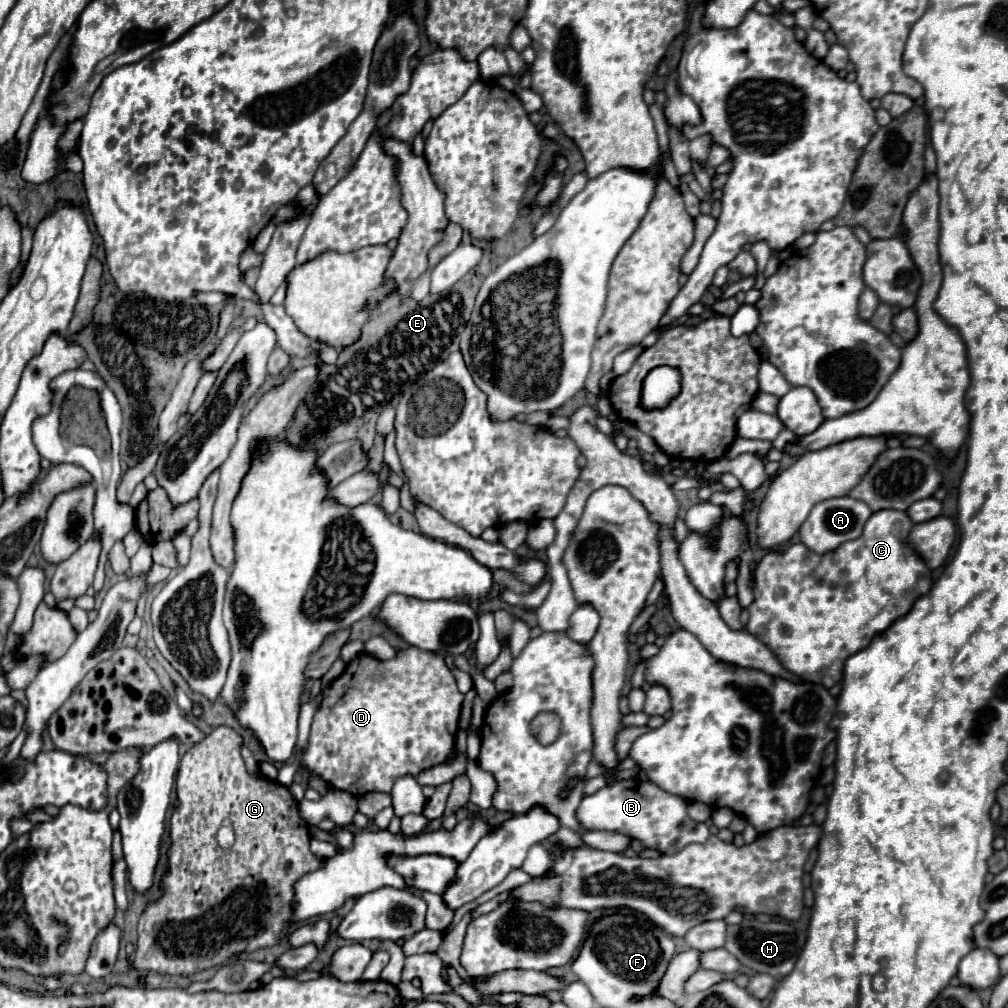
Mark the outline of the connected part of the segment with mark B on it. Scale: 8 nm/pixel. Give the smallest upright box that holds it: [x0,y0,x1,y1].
[576,779,710,855]

